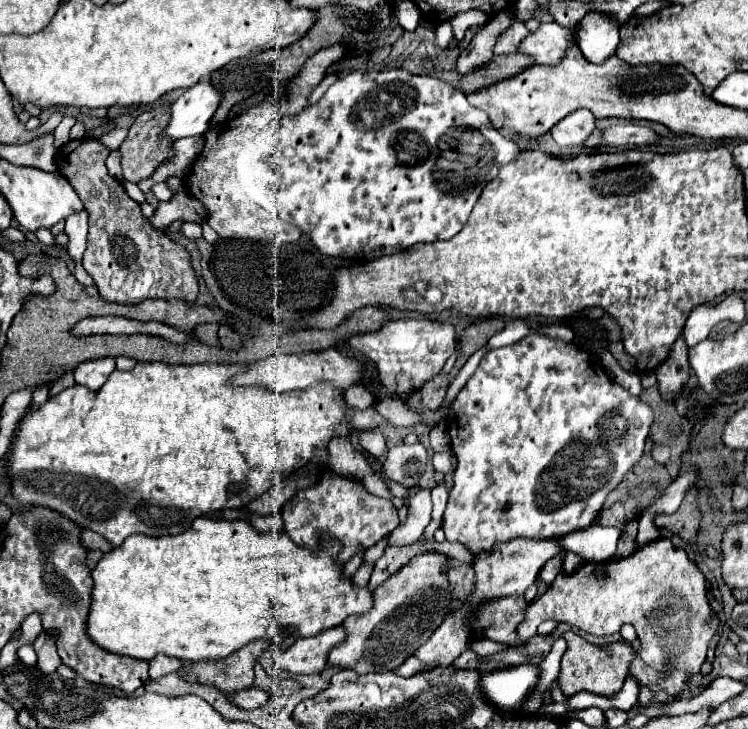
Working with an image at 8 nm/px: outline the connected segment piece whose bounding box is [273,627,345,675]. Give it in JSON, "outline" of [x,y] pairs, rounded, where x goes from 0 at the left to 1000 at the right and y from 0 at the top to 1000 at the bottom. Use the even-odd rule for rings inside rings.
{"outline":[[[443,860],[429,871],[400,874],[381,893],[376,893],[365,909],[386,923],[424,923],[437,912],[437,898],[443,888],[461,877],[459,860]]]}

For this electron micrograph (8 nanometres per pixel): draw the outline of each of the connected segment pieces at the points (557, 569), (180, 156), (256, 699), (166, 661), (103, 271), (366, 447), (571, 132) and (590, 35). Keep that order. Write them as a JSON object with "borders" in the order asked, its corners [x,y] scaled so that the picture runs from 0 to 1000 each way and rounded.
{"borders":[[[[745,761],[745,767],[734,767],[734,772],[729,772],[721,794],[729,797],[731,802],[737,802],[739,794],[750,786],[750,778],[753,778],[753,764],[750,761]]],[[[271,188],[239,191],[239,193],[231,196],[231,207],[234,207],[234,215],[226,224],[213,226],[213,232],[202,240],[202,246],[186,248],[186,257],[189,257],[191,265],[202,265],[207,251],[226,246],[229,240],[247,240],[271,207]]],[[[325,945],[325,948],[314,948],[314,951],[301,951],[301,956],[311,967],[320,967],[325,973],[341,973],[360,962],[360,951],[352,945]]],[[[210,898],[207,904],[199,907],[199,929],[202,931],[213,931],[223,923],[234,923],[245,915],[245,907],[242,904],[231,904],[231,901],[223,901],[223,898]]],[[[114,188],[84,199],[79,213],[87,213],[87,218],[76,218],[79,235],[98,251],[119,292],[119,328],[111,347],[116,374],[143,413],[189,416],[194,410],[247,410],[258,416],[266,405],[266,388],[253,344],[221,317],[205,311],[191,298],[186,278],[143,237],[140,218],[146,210],[148,204],[132,191]]],[[[483,591],[480,594],[480,610],[485,613],[485,619],[491,619],[499,627],[509,627],[517,619],[515,597],[504,594],[504,591]]],[[[774,150],[766,158],[758,158],[750,169],[745,169],[737,177],[737,185],[745,199],[779,199],[793,180],[795,180],[793,155]]],[[[787,18],[771,34],[771,62],[790,86],[809,86],[828,64],[828,29],[811,18]]]]}

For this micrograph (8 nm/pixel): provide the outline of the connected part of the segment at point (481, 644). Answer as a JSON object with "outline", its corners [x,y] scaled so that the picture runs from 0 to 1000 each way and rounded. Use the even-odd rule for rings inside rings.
{"outline":[[[643,877],[643,879],[632,879],[630,890],[635,896],[640,896],[643,901],[654,901],[654,898],[662,898],[662,896],[678,890],[678,885],[675,882],[662,882],[662,879],[654,879],[654,877]]]}

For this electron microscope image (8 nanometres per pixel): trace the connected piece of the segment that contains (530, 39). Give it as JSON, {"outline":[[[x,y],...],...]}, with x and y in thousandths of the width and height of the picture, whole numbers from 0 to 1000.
{"outline":[[[737,29],[726,32],[715,45],[707,45],[694,62],[694,73],[715,78],[721,89],[745,89],[755,78],[763,56],[769,56],[769,40]]]}

